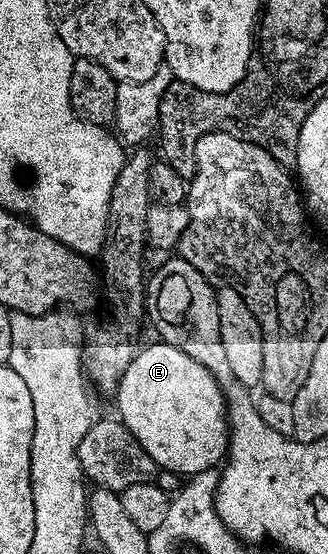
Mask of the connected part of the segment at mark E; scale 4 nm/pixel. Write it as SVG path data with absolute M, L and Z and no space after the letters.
M154 341L150 347L142 346L133 356L127 373L119 381L115 392L117 411L122 425L143 445L147 457L158 468L173 470L175 474L188 477L203 473L203 469L217 467L226 458L229 449L229 419L225 415L225 398L221 386L187 353L175 349L175 345Z

